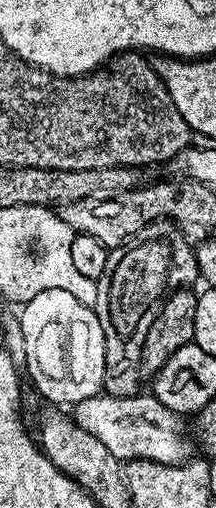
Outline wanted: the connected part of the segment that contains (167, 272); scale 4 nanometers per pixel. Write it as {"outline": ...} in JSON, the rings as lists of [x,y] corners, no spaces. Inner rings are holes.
{"outline":[[[157,219],[140,233],[136,233],[126,243],[110,251],[106,268],[102,276],[96,280],[98,292],[93,309],[98,314],[100,329],[104,329],[104,381],[102,391],[112,397],[132,397],[139,394],[138,383],[143,382],[140,373],[140,357],[144,349],[144,337],[148,337],[148,329],[152,329],[152,321],[160,313],[166,298],[172,291],[181,291],[191,286],[190,282],[199,278],[198,256],[195,248],[190,248],[186,240],[187,232],[179,224],[169,219]]]}

